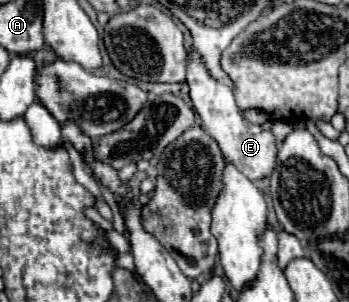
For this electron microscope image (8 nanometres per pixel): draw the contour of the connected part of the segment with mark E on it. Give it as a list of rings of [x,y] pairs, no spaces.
[[[192,52],[188,56],[188,78],[186,78],[186,82],[190,86],[190,98],[192,98],[196,112],[200,114],[202,126],[210,132],[210,136],[214,140],[218,140],[226,160],[230,164],[234,164],[250,180],[260,180],[260,178],[270,176],[274,166],[276,166],[276,152],[278,152],[278,140],[272,134],[272,130],[266,130],[262,126],[254,126],[244,118],[242,110],[236,106],[232,90],[228,86],[220,84],[218,80],[214,80],[206,72],[206,68],[202,68],[202,62],[198,60],[196,52]]]

